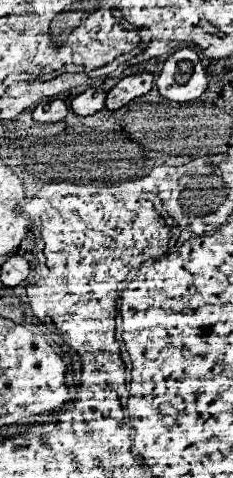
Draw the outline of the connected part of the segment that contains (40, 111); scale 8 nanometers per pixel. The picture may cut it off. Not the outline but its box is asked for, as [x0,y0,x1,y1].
[33,99,67,123]

